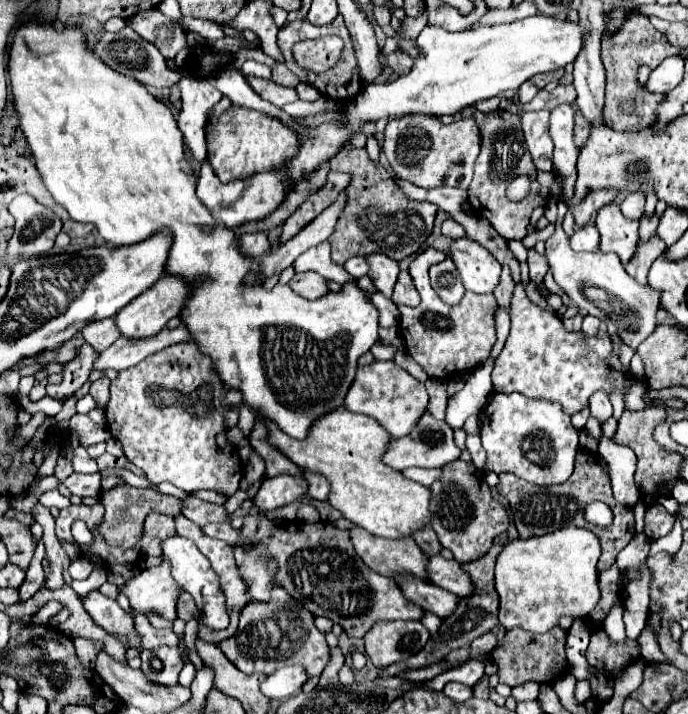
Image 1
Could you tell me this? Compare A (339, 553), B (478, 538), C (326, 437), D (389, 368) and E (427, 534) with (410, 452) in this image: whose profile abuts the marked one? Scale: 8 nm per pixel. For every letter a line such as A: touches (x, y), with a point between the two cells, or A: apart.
A: apart
B: touches (448, 462)
C: touches (384, 462)
D: touches (412, 428)
E: apart

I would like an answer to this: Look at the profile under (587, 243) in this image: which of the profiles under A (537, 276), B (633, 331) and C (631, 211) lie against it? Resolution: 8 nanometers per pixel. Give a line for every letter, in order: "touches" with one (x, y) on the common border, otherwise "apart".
A: apart
B: touches (580, 250)
C: apart

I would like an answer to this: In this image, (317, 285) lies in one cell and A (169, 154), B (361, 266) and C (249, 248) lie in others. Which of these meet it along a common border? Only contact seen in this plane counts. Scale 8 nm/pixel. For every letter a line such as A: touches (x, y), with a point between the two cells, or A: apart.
A: touches (305, 297)
B: apart
C: apart

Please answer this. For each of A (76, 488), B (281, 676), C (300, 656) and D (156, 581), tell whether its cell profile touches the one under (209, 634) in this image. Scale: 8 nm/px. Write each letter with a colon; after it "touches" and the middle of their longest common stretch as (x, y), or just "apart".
A: apart
B: apart
C: touches (236, 630)
D: apart

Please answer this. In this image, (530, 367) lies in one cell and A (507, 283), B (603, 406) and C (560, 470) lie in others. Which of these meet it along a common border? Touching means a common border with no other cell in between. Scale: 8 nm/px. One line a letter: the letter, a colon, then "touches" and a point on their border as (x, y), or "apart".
A: touches (511, 297)
B: touches (594, 392)
C: touches (536, 398)

